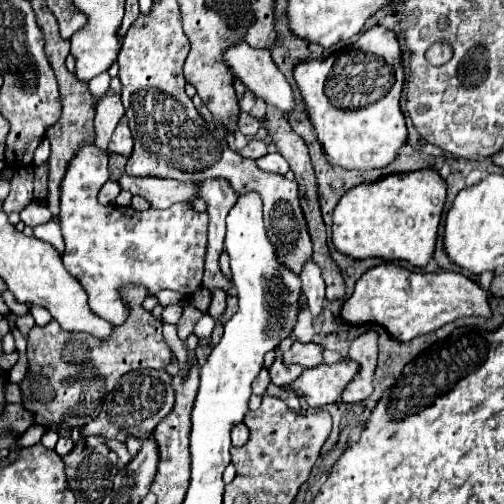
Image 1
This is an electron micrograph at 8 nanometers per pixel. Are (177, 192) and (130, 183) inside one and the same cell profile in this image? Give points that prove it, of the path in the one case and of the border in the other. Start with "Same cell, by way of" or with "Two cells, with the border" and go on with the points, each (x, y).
Same cell, by way of (154, 189)

